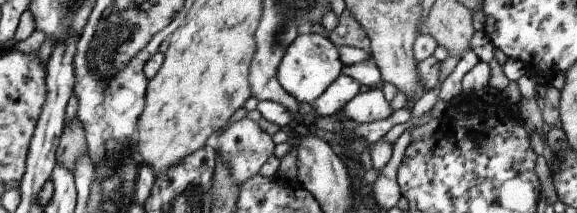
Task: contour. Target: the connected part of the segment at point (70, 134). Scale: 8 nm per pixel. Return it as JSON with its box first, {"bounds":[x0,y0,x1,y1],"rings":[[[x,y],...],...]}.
{"bounds":[57,116,89,172],"rings":[[[76,116],[65,123],[58,146],[57,161],[74,172],[80,158],[89,153],[88,148],[87,131],[83,121]]]}

